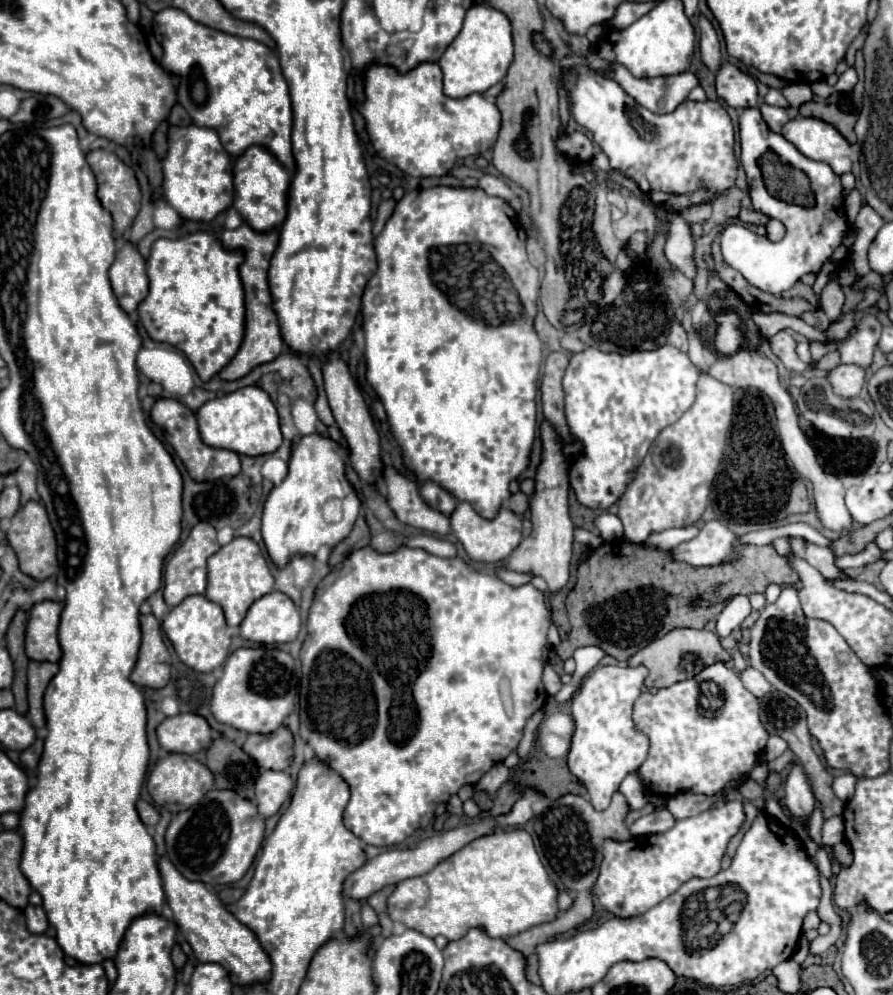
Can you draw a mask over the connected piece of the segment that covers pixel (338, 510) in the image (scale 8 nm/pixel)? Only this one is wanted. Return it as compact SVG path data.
M315 432L299 438L289 458L287 478L271 490L263 506L261 532L267 552L277 566L285 566L295 554L313 556L319 546L335 546L351 532L361 510L361 500L345 476L347 464L349 448L329 436Z

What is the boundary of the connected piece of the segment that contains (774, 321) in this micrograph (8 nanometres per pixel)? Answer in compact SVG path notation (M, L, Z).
M755 312L753 314L753 322L759 326L759 332L763 338L771 338L775 336L777 332L785 330L785 328L791 328L803 336L807 336L811 342L813 340L823 340L825 338L825 332L819 332L811 326L807 326L801 318L791 318L791 316L785 316L785 314L763 314L763 312Z

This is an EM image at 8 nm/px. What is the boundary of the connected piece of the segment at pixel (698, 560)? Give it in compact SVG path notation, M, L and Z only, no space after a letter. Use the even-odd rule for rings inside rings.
M719 520L705 522L693 540L687 540L671 550L671 560L687 562L691 566L715 566L735 558L735 534Z

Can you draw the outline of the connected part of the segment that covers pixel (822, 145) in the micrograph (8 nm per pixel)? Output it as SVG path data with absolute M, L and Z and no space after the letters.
M795 116L783 126L781 134L807 158L829 164L839 176L851 171L852 158L859 154L853 150L856 146L849 144L835 126L819 118Z

